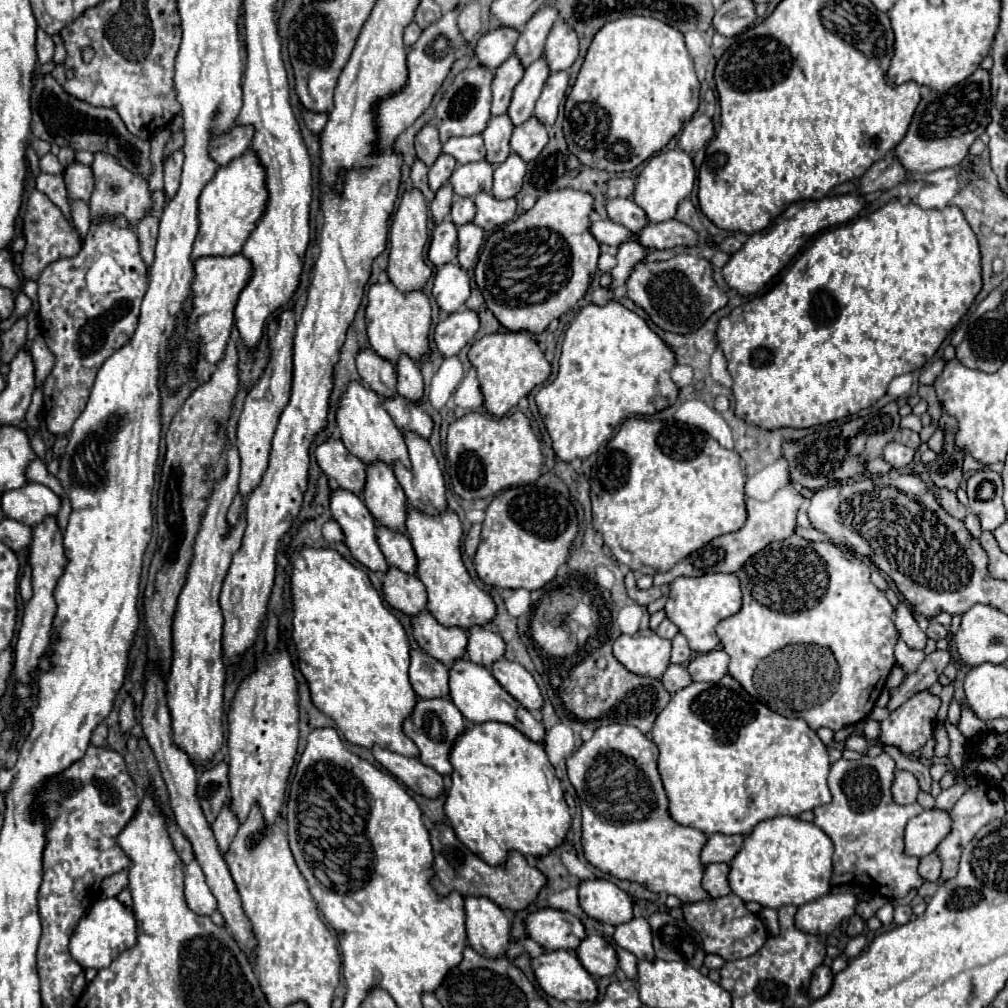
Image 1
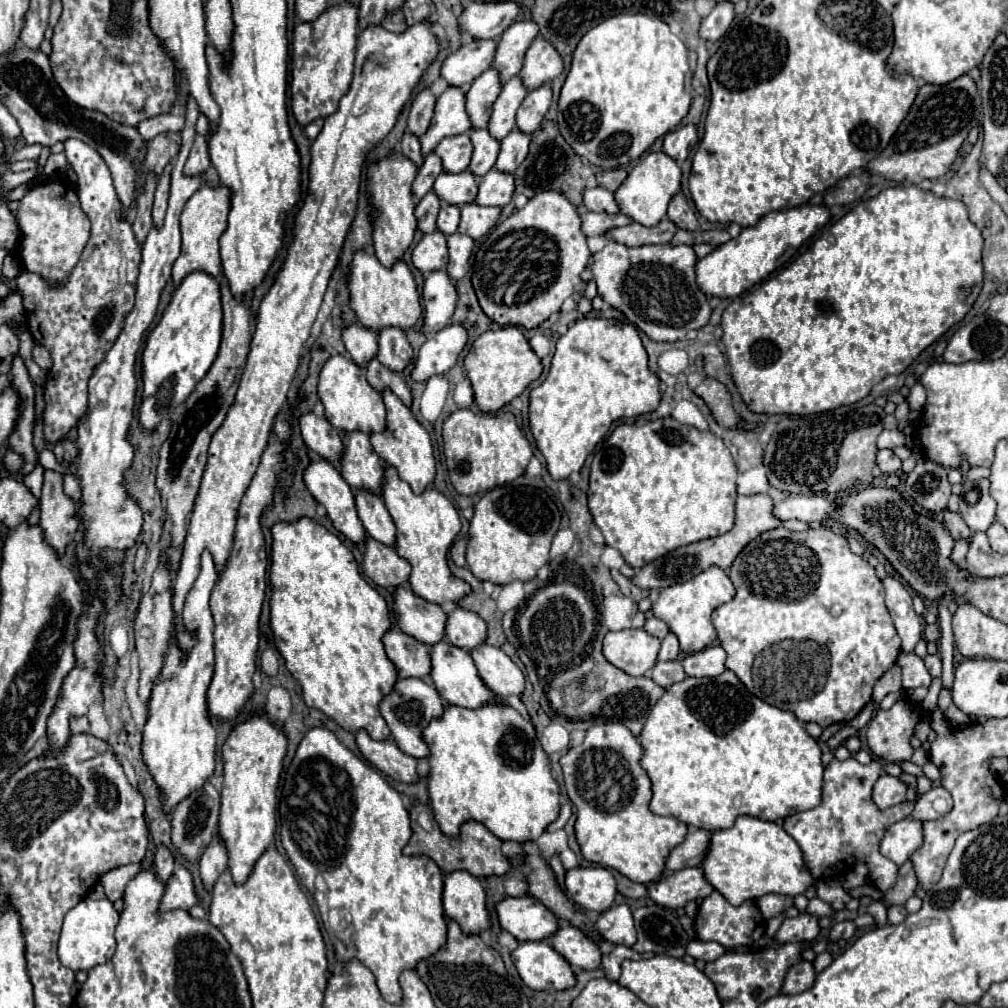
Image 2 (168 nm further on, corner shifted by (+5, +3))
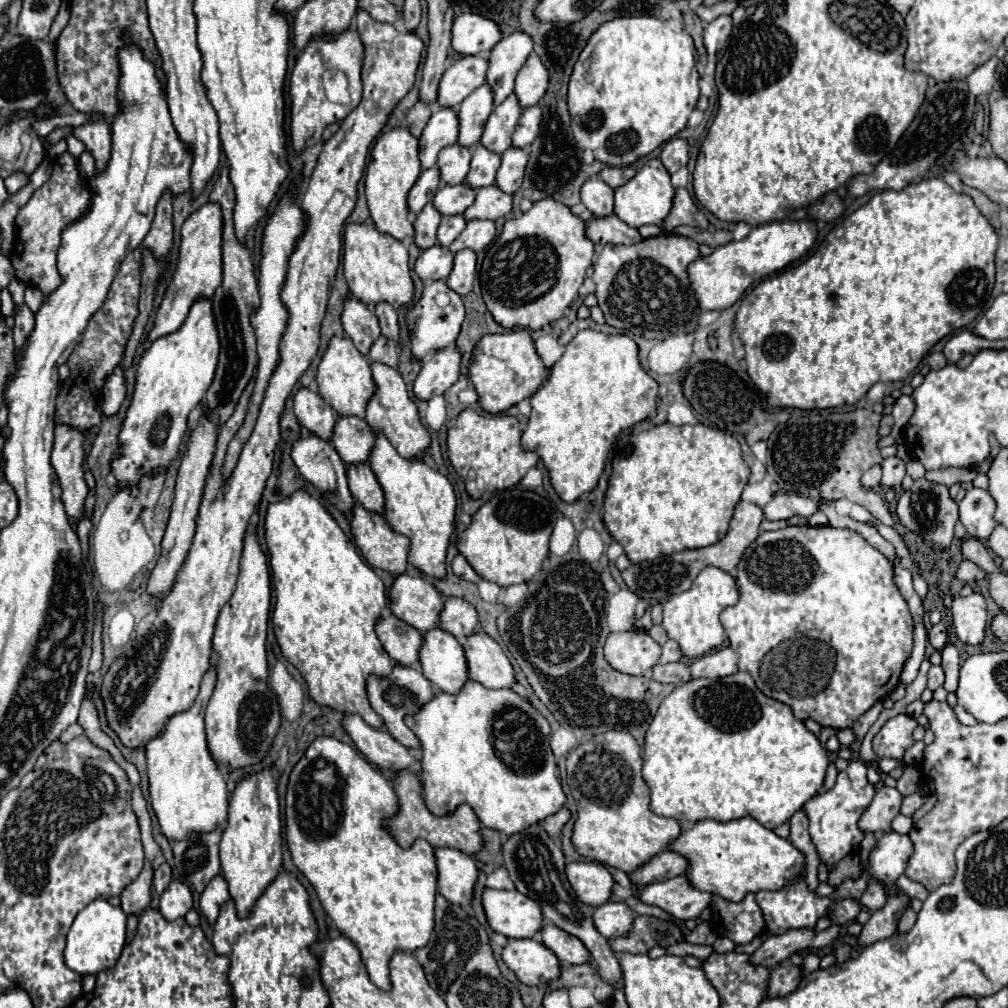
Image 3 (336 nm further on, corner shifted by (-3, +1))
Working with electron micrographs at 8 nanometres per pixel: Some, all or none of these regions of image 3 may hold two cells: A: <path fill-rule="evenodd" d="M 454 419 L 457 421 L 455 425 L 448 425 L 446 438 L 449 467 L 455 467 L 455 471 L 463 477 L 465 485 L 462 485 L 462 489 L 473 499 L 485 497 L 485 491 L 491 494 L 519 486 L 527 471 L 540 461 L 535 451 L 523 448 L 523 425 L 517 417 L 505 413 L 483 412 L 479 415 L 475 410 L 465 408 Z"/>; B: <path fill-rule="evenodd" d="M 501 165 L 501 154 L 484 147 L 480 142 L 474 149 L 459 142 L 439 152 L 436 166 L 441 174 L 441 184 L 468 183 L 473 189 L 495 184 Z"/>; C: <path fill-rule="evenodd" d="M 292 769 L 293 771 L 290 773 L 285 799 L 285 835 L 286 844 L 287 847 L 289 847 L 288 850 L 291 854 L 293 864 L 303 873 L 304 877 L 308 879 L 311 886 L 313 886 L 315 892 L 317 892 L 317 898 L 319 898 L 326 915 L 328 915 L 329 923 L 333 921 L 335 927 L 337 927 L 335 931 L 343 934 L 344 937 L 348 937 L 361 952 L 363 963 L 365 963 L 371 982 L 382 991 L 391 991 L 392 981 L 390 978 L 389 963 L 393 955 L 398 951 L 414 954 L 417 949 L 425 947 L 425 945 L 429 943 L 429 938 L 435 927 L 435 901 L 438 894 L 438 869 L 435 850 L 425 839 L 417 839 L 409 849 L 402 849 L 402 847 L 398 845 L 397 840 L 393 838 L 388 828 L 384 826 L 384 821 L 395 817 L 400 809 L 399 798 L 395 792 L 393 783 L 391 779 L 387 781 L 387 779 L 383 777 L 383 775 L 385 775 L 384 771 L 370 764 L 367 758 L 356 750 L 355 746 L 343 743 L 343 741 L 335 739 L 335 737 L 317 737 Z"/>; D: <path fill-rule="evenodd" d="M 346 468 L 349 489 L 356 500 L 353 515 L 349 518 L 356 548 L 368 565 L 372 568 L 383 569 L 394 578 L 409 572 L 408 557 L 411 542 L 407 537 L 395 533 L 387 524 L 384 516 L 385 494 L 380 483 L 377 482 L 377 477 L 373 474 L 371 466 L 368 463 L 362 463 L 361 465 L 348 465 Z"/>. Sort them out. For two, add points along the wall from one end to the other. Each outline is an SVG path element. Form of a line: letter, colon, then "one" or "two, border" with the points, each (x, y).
A: one
B: two, border (473, 149), (469, 169), (465, 177), (466, 181)
C: one
D: two, border (356, 504), (360, 504), (366, 510), (383, 516)

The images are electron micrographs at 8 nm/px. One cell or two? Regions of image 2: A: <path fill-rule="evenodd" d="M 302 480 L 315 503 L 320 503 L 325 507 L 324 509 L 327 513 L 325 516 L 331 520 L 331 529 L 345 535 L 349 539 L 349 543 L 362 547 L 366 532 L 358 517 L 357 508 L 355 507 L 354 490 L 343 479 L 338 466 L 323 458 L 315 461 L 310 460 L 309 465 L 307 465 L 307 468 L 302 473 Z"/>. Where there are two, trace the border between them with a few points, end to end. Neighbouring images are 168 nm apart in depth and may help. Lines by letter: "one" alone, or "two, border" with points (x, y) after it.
A: one

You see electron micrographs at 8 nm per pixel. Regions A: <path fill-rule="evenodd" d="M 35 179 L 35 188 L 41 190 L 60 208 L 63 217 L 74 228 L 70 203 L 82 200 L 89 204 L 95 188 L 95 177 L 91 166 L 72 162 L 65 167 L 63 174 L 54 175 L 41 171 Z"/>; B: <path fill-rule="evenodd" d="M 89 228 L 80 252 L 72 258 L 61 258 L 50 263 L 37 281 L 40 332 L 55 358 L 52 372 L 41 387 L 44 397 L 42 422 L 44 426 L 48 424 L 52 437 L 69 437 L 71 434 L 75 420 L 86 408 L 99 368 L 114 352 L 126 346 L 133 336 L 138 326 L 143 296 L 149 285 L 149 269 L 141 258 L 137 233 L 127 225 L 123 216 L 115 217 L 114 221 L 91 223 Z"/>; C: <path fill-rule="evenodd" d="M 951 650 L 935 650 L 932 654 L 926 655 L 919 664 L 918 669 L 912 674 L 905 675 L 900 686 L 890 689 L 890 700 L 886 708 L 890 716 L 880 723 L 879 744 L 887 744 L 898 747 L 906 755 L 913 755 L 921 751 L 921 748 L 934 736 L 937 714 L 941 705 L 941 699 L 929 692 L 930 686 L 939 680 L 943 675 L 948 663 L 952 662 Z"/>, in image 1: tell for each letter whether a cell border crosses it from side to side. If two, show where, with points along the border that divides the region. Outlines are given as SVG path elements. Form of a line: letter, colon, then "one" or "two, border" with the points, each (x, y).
A: two, border (62, 174), (66, 198), (69, 203)
B: one
C: two, border (928, 689), (917, 691), (890, 713)

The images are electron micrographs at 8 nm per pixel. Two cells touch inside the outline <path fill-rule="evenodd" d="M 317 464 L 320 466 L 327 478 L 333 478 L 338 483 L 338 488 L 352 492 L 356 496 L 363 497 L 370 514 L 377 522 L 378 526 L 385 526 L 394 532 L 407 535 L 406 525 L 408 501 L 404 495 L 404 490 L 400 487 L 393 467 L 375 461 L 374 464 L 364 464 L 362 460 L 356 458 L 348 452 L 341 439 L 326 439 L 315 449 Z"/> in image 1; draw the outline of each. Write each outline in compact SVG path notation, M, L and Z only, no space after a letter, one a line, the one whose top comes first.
M326 439L315 449L317 464L327 478L333 478L338 488L363 497L367 464L348 452L341 439Z
M375 461L367 465L363 501L378 526L407 535L408 501L400 487L393 467Z

